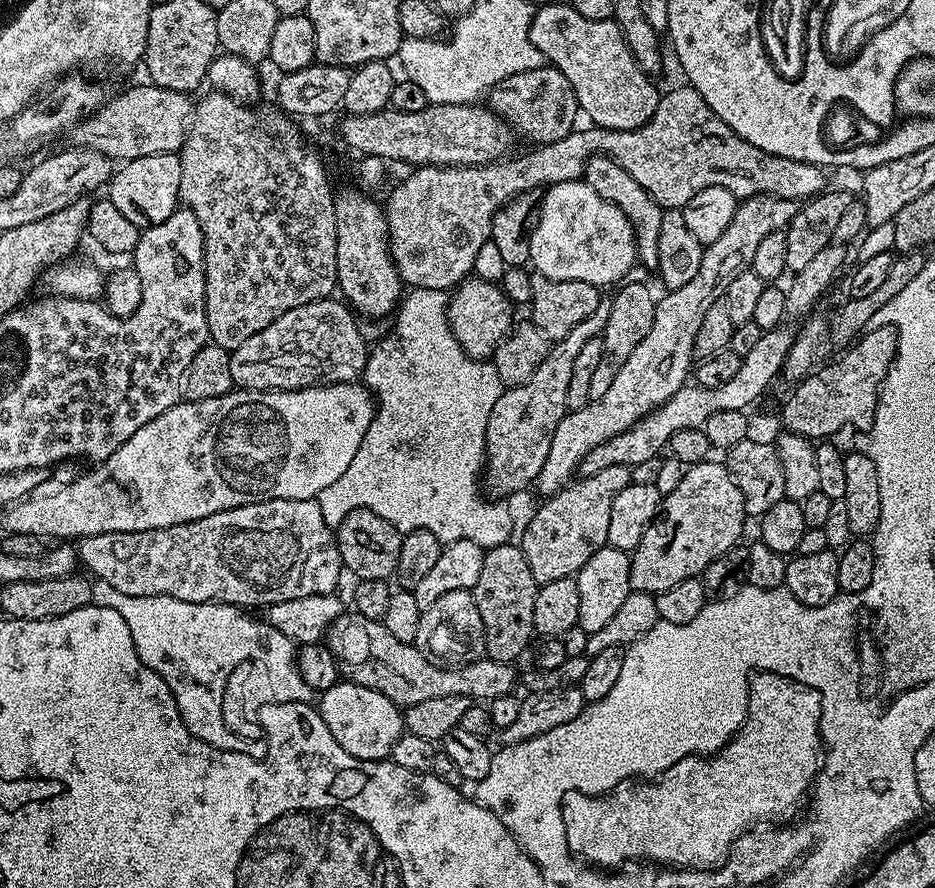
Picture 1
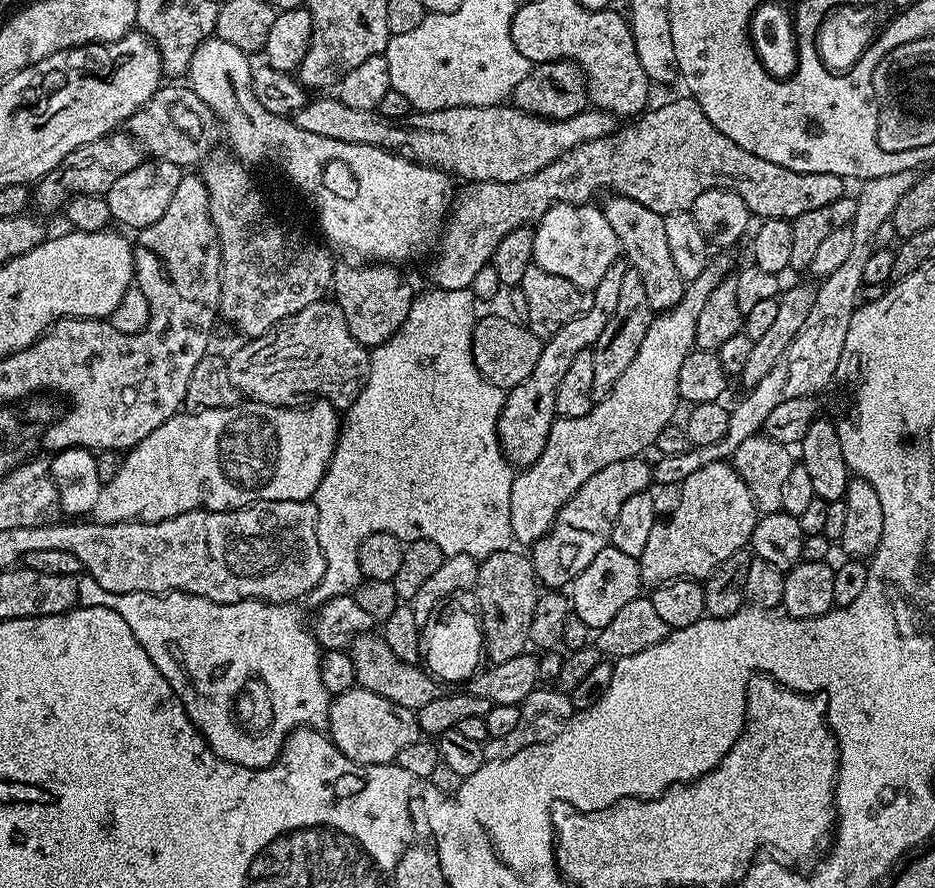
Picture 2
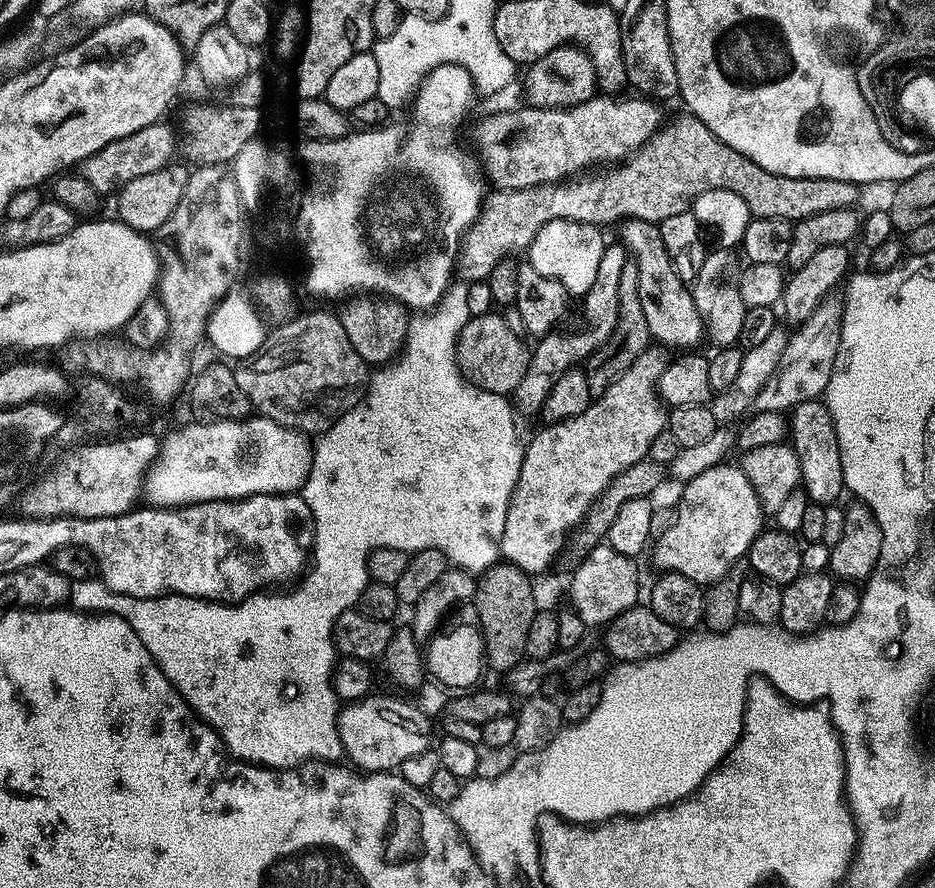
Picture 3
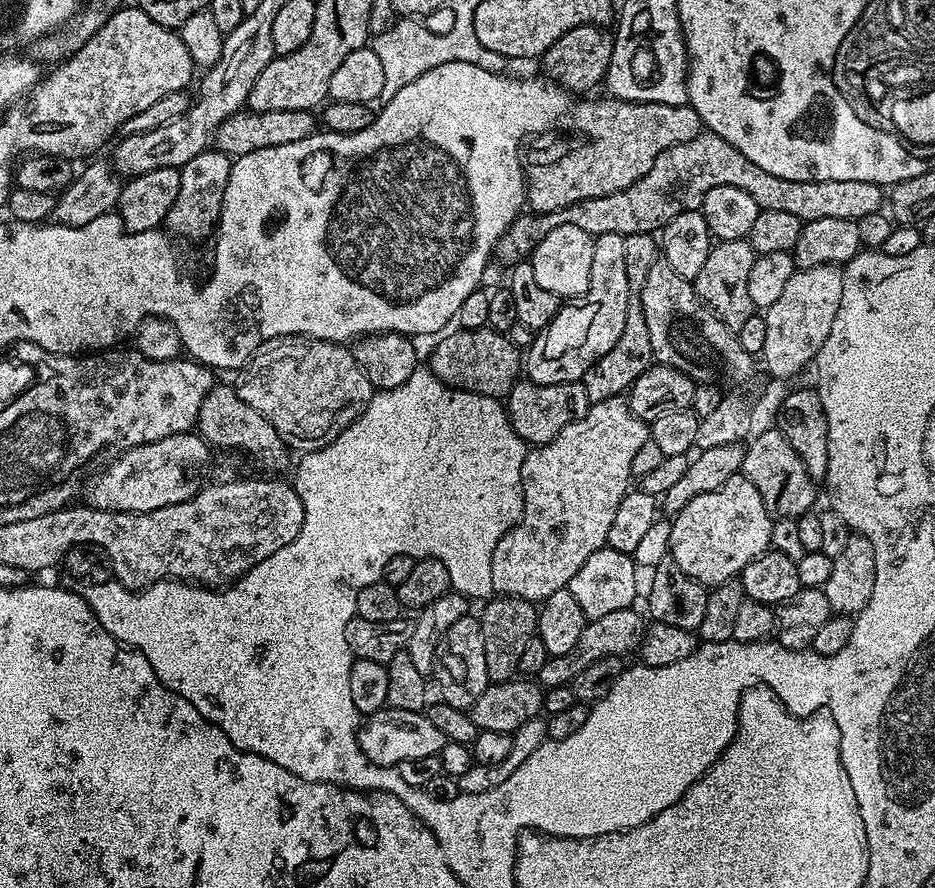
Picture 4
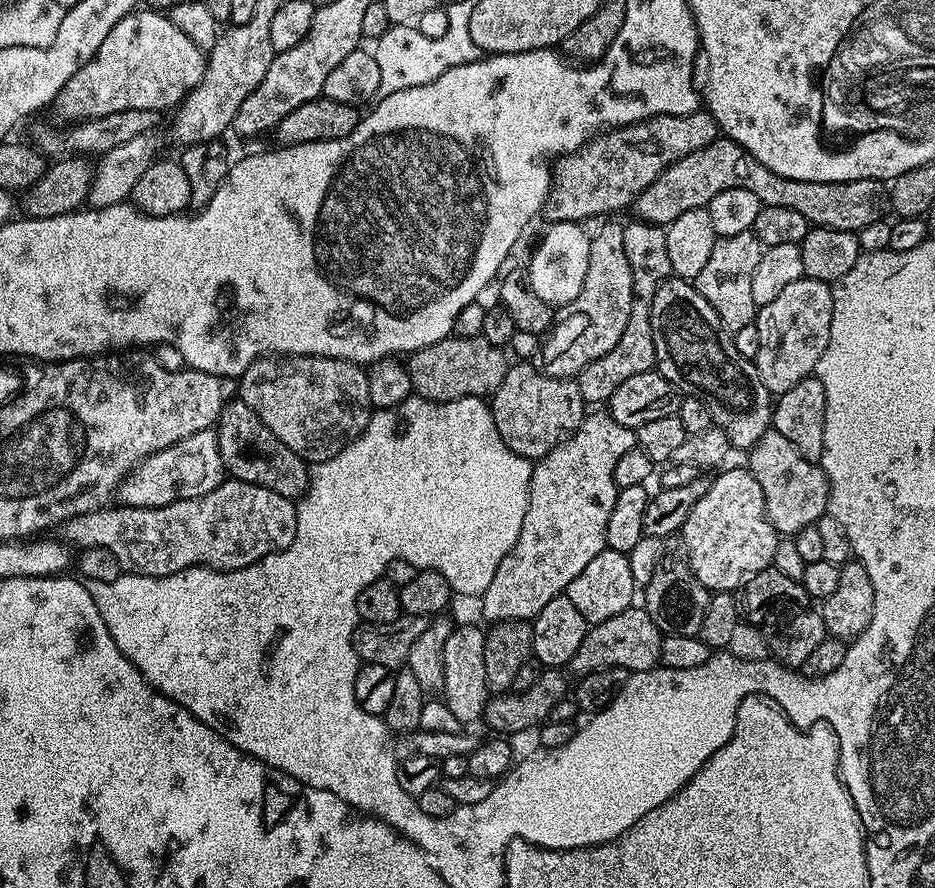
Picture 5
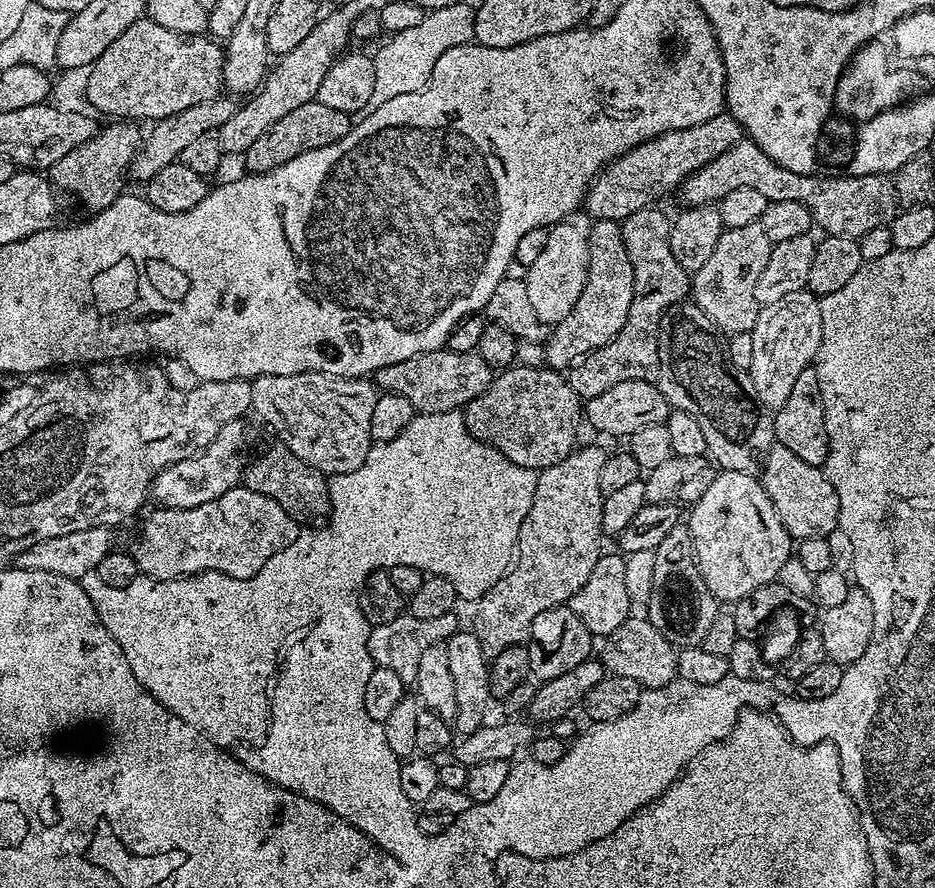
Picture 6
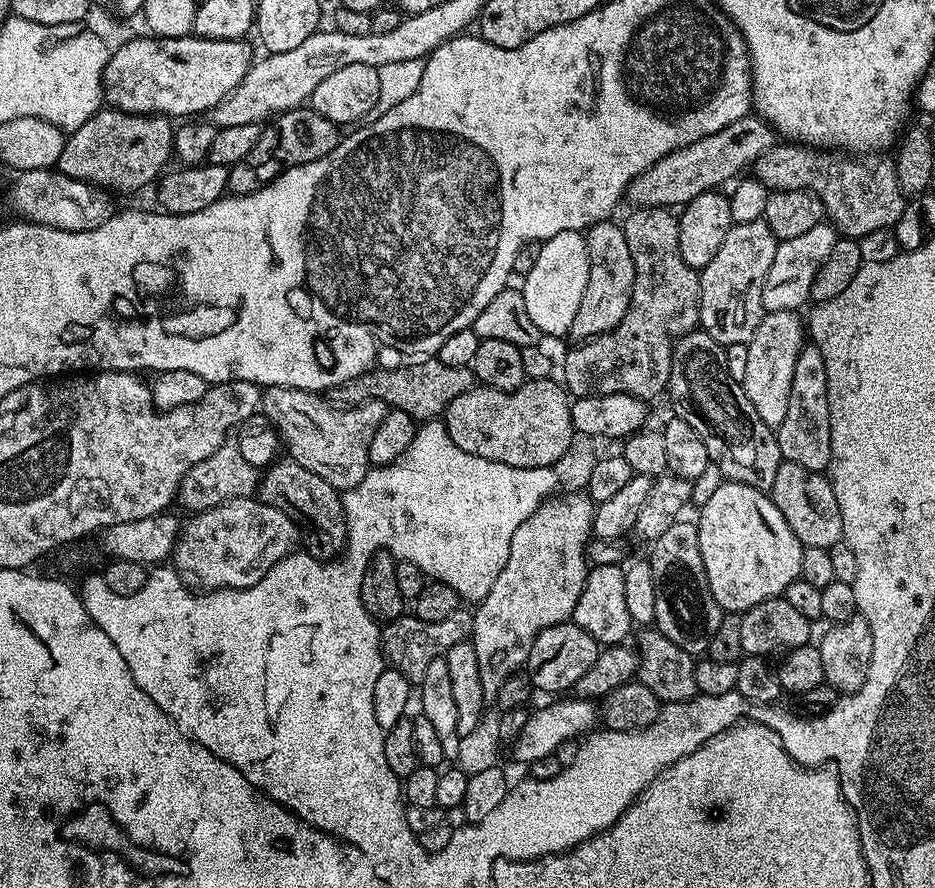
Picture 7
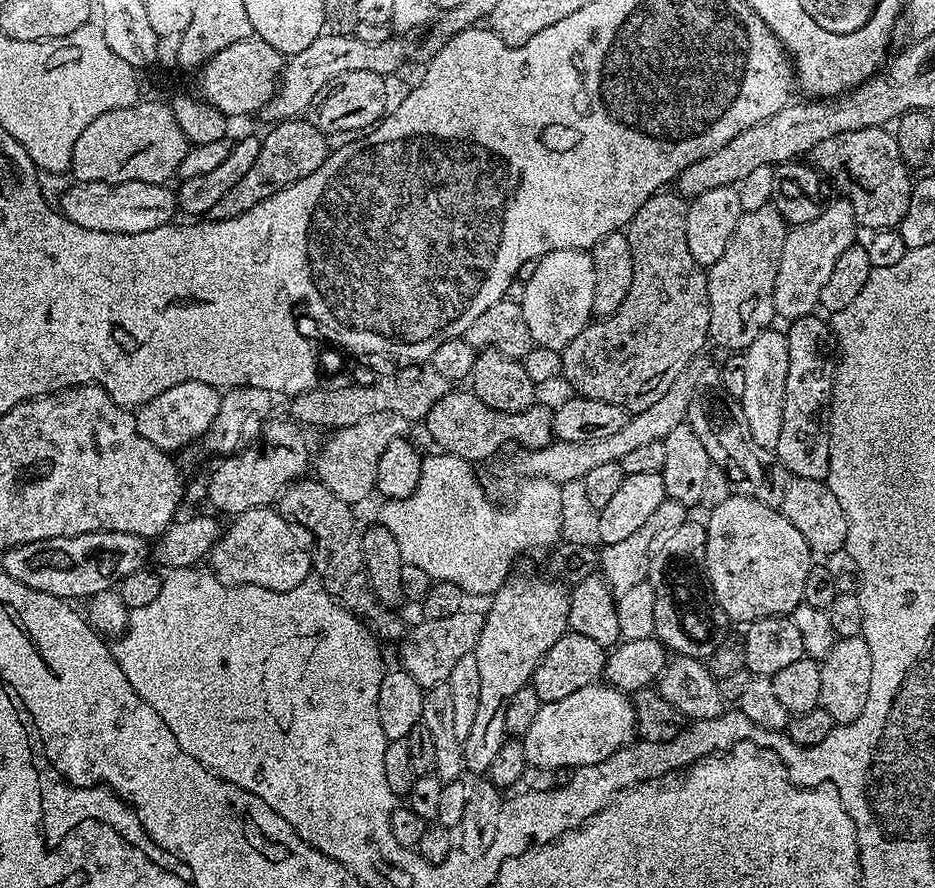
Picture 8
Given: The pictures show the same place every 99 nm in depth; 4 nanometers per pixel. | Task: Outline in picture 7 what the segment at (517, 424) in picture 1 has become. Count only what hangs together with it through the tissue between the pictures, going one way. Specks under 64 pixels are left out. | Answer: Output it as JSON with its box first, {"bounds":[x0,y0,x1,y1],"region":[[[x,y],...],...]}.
{"bounds":[571,218,634,342],"region":[[[609,218],[591,224],[584,232],[586,250],[590,258],[590,278],[586,278],[586,294],[582,298],[582,306],[578,306],[578,314],[574,314],[571,339],[576,342],[591,340],[593,336],[601,336],[626,314],[630,306],[630,298],[634,290],[634,258],[630,258],[630,246],[626,246],[626,234],[615,219]]]}

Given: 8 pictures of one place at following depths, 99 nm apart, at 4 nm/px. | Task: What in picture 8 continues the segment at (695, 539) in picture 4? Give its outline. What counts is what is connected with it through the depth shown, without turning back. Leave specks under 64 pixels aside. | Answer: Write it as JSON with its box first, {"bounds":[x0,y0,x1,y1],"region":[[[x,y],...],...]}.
{"bounds":[704,494,814,626],"region":[[[729,494],[726,502],[707,513],[706,558],[704,570],[712,587],[718,606],[728,615],[729,621],[747,626],[753,620],[767,616],[789,615],[803,601],[802,586],[806,586],[806,574],[814,563],[812,547],[798,534],[795,526],[784,517],[783,512],[766,506],[749,496]]]}

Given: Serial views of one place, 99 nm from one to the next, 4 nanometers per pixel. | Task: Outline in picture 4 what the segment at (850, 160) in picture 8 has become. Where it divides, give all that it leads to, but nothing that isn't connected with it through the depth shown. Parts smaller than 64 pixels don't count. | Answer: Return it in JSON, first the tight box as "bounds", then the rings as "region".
{"bounds":[494,130,886,265],"region":[[[702,130],[690,138],[690,142],[678,142],[678,146],[662,150],[654,166],[650,166],[650,170],[646,170],[646,174],[638,178],[634,186],[626,186],[626,190],[618,190],[602,198],[590,198],[557,212],[517,216],[496,244],[494,256],[504,264],[519,265],[519,260],[523,256],[525,259],[548,231],[563,224],[578,226],[578,230],[586,230],[586,234],[594,238],[602,234],[656,234],[680,212],[697,211],[706,190],[714,190],[714,186],[738,186],[738,190],[746,190],[746,194],[750,194],[750,198],[754,198],[762,210],[783,210],[786,214],[794,214],[794,218],[802,222],[814,218],[858,221],[866,218],[866,214],[881,211],[880,203],[886,200],[885,189],[874,182],[791,180],[766,174],[766,170],[762,170],[762,166],[754,166],[746,154],[734,150],[730,142],[718,138],[713,132]]]}

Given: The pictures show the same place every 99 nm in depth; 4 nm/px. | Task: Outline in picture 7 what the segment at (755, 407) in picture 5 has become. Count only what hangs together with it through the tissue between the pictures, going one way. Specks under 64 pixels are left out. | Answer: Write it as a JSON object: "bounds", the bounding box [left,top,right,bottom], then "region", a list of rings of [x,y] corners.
{"bounds":[666,330,782,493],"region":[[[702,330],[687,332],[676,342],[672,349],[672,365],[670,378],[666,389],[666,397],[672,403],[672,412],[681,416],[686,422],[698,430],[702,442],[706,442],[706,450],[711,463],[722,470],[725,480],[737,480],[746,486],[754,486],[759,492],[771,493],[774,486],[774,477],[778,474],[778,466],[782,462],[780,447],[776,441],[776,433],[762,418],[758,418],[758,410],[746,398],[744,385],[735,380],[726,366],[725,345],[714,342],[710,334]]]}

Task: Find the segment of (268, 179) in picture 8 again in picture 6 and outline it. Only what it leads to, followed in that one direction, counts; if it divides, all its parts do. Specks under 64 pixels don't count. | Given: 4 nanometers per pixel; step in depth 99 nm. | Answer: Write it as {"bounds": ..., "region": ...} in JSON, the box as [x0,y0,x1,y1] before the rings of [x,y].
{"bounds":[242,99,354,174],"region":[[[316,99],[306,102],[305,105],[298,106],[295,110],[290,110],[281,121],[274,122],[266,133],[262,134],[242,154],[242,160],[251,173],[259,174],[277,168],[286,161],[296,158],[298,154],[305,153],[306,150],[320,149],[322,146],[332,145],[336,141],[349,133],[354,126],[351,115],[330,106],[323,105]]]}

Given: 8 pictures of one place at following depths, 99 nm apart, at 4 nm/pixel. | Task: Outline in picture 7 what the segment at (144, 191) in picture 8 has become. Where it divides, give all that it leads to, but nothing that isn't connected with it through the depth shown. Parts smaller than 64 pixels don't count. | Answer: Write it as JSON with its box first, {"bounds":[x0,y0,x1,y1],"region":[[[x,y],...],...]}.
{"bounds":[12,168,114,232],"region":[[[39,168],[19,173],[12,184],[12,208],[17,217],[30,224],[41,224],[67,232],[89,232],[114,215],[113,197],[103,188],[78,182],[56,168]]]}

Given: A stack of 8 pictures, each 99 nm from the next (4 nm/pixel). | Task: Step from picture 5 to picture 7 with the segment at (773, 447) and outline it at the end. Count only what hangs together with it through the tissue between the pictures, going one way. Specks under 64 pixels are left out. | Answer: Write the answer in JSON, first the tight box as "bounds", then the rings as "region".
{"bounds":[770,460,842,548],"region":[[[784,460],[778,466],[778,474],[774,477],[774,486],[770,493],[774,506],[782,510],[782,518],[794,530],[805,548],[829,548],[841,543],[842,514],[838,506],[838,498],[834,498],[832,481],[823,472],[811,472],[806,466],[798,466],[794,462]]]}

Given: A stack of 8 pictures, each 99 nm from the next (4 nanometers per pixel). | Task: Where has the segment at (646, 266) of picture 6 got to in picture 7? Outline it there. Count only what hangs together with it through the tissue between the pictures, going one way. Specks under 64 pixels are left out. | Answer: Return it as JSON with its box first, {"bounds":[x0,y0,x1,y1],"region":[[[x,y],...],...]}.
{"bounds":[562,208,700,402],"region":[[[638,208],[629,211],[629,216],[622,220],[622,227],[626,234],[626,246],[630,246],[630,258],[634,258],[634,290],[630,298],[630,306],[626,310],[626,314],[622,318],[622,322],[618,322],[618,326],[614,326],[614,330],[610,330],[601,336],[593,336],[591,340],[577,343],[576,348],[572,348],[564,356],[564,380],[562,384],[565,389],[573,397],[582,396],[601,396],[602,394],[630,394],[636,396],[639,400],[645,402],[651,401],[651,396],[656,396],[665,391],[670,378],[670,366],[672,365],[672,349],[676,347],[677,340],[684,336],[687,332],[697,331],[700,323],[700,273],[695,268],[686,266],[686,262],[682,258],[682,250],[678,250],[678,216],[675,211],[666,208]]]}

